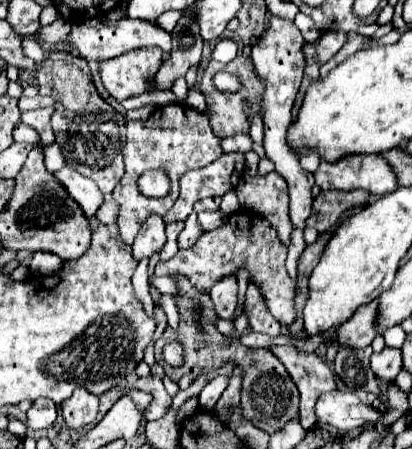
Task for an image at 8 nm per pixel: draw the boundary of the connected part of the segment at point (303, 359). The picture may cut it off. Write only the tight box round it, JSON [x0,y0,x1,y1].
[272,346,338,430]

